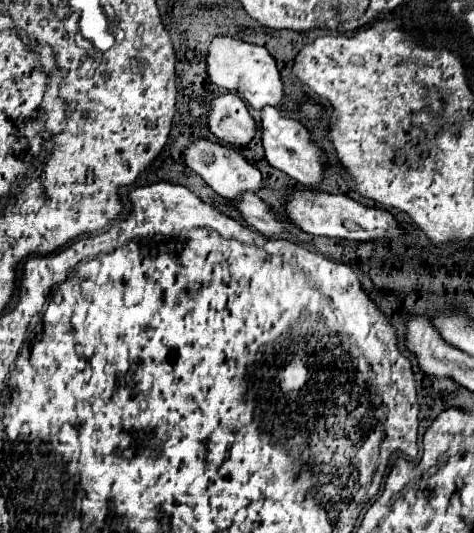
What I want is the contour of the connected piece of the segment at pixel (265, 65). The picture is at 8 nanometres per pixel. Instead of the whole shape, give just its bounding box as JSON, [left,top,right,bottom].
[208,37,284,109]

